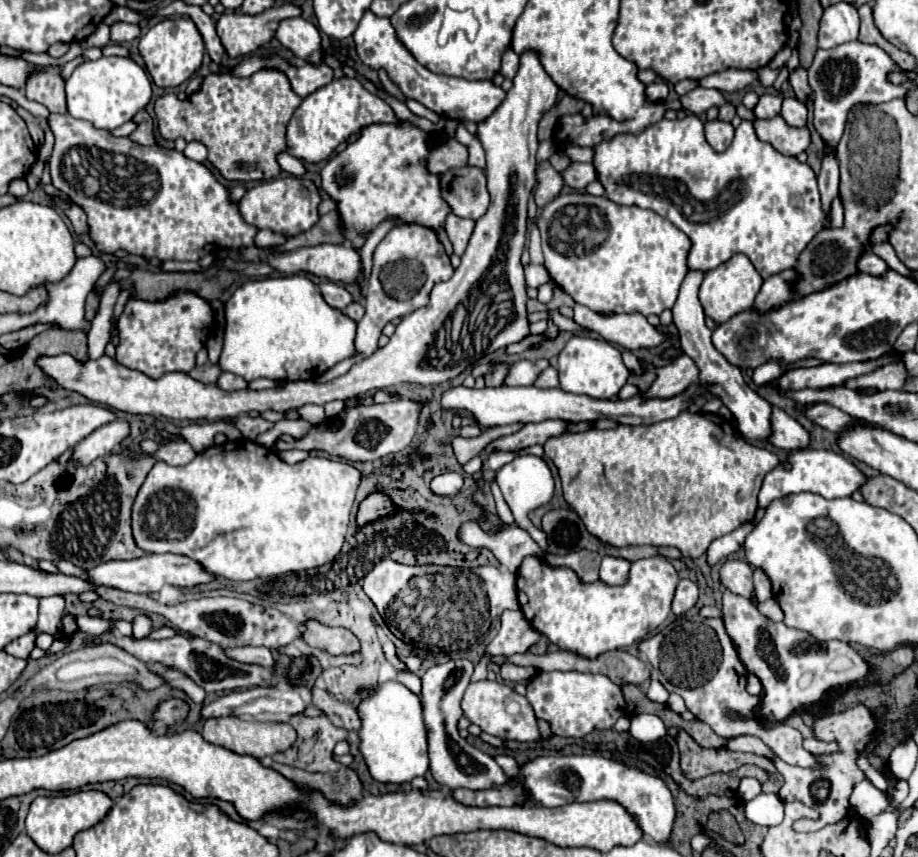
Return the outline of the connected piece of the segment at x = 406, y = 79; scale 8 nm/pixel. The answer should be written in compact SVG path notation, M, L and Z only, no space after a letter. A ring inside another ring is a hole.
M366 11L358 29L354 31L354 43L356 43L356 53L362 59L362 63L366 63L374 71L384 69L388 73L388 77L392 79L392 83L408 99L422 103L424 107L428 107L430 111L434 111L442 117L450 117L456 121L466 119L466 121L480 123L480 121L484 121L484 117L490 117L494 113L496 105L500 105L500 101L504 101L504 97L506 97L502 87L496 87L492 81L466 81L460 77L432 73L430 69L420 65L412 57L412 53L400 43L390 21L384 17L376 17L372 11Z

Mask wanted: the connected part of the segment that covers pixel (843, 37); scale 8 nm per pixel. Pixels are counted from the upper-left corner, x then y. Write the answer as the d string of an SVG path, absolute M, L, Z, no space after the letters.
M836 3L824 9L820 19L818 45L822 49L832 49L846 41L854 41L858 37L858 11L854 5Z

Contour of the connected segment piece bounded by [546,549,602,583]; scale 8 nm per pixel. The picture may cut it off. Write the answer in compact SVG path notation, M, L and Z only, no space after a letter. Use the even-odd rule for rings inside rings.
M580 549L580 551L576 551L576 553L566 553L564 557L548 555L546 561L548 561L550 565L554 565L554 567L566 565L566 567L574 569L584 583L592 583L592 581L598 579L598 569L600 569L602 557L600 557L596 551Z

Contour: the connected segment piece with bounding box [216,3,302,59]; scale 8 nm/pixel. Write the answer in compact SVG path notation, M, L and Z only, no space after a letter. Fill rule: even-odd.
M294 3L276 5L272 9L266 9L260 15L244 15L242 11L230 11L224 13L218 19L216 31L222 39L222 45L226 53L236 57L248 57L252 51L260 49L268 41L274 39L274 33L284 19L300 17L302 9Z

